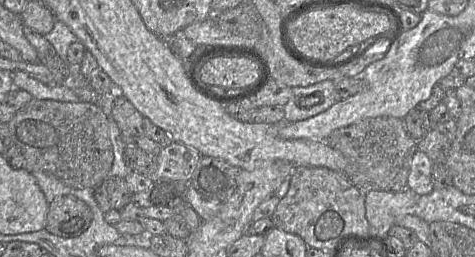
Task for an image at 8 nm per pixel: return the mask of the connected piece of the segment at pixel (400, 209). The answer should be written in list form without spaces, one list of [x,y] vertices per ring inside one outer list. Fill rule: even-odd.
[[[410,188],[398,192],[376,190],[366,192],[366,218],[370,224],[371,236],[389,234],[398,216],[413,214],[419,197]]]

